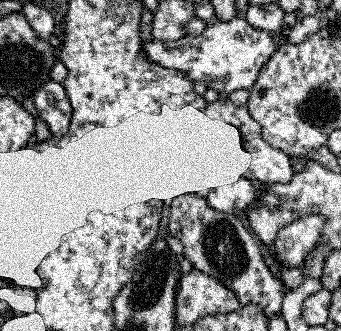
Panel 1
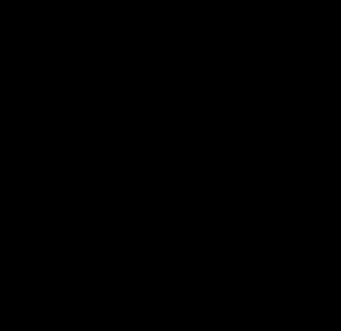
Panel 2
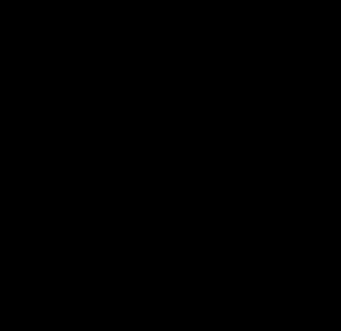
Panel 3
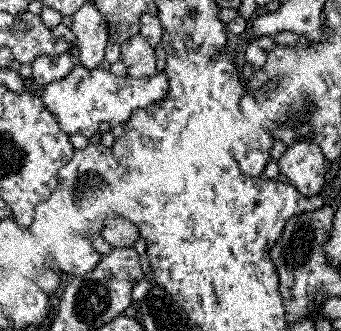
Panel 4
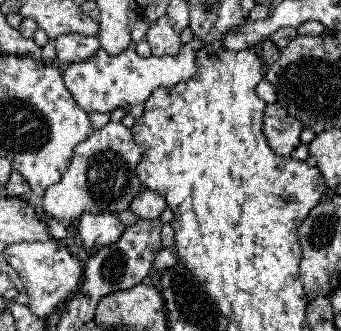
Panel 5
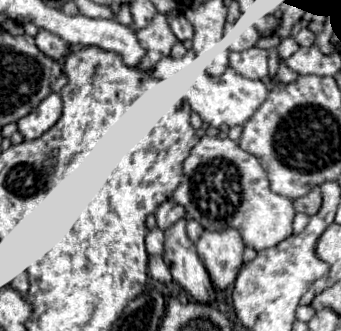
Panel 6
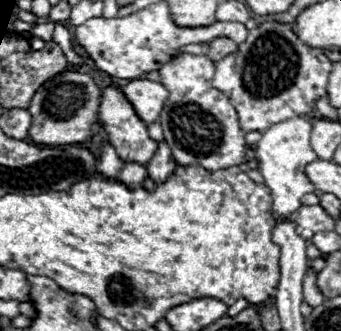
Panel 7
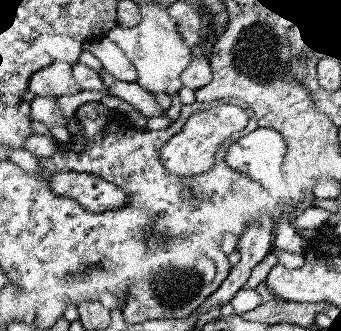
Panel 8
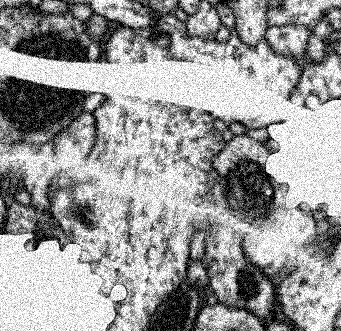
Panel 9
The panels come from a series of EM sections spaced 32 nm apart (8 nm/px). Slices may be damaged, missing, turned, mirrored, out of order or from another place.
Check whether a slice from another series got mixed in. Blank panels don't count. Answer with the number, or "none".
8

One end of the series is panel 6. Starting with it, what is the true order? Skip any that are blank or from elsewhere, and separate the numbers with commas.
6, 7, 9, 5, 4, 1

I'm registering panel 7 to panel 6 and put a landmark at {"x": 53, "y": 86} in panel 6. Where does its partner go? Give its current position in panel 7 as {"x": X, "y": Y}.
{"x": 233, "y": 312}

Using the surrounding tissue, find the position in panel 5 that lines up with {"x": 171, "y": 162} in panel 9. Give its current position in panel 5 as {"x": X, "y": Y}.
{"x": 184, "y": 152}

